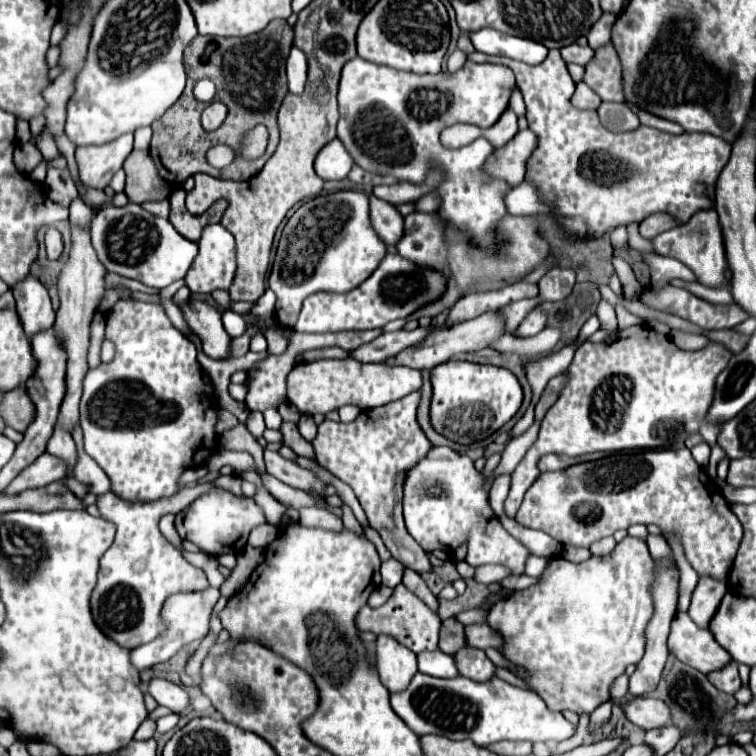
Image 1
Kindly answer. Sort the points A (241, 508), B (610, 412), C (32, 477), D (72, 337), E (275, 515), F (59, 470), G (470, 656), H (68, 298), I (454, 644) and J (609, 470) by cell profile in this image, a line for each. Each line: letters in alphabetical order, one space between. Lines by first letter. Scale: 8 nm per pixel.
A
B
C F
D H
E
G
I
J

